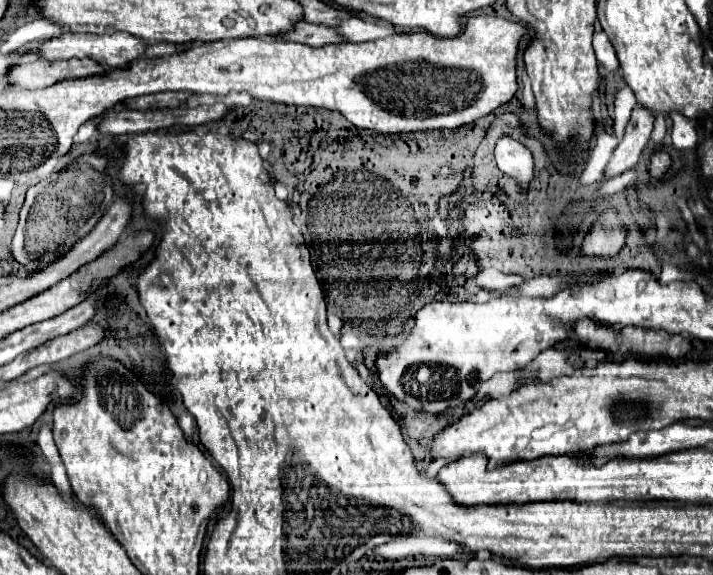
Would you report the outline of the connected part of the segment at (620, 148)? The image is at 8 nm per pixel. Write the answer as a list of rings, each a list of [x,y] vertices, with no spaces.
[[[639,107],[631,113],[631,119],[625,129],[625,137],[621,139],[621,143],[617,145],[617,149],[613,151],[613,155],[605,167],[605,179],[613,179],[621,173],[635,169],[643,147],[651,139],[653,121],[655,121],[655,115],[651,111],[647,111],[645,107]]]

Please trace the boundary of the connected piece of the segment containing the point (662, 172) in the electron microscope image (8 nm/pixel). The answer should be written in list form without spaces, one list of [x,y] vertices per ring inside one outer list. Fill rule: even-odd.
[[[655,151],[651,157],[649,157],[649,163],[647,163],[647,171],[653,179],[665,179],[667,171],[671,167],[671,155],[665,153],[665,151]]]

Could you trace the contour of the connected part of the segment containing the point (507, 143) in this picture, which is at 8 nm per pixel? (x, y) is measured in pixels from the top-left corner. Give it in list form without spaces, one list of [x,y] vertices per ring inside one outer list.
[[[501,137],[497,141],[495,159],[497,167],[517,179],[523,187],[527,187],[533,179],[533,155],[523,143],[515,141],[513,137]]]

